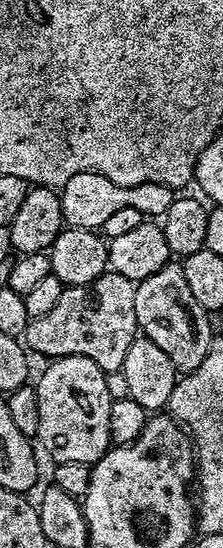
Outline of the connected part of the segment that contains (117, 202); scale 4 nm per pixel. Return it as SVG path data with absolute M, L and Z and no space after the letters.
M77 172L77 176L69 176L69 180L61 187L61 201L63 204L63 221L70 228L85 228L98 231L117 212L117 208L137 208L144 216L151 220L162 219L169 212L177 194L172 187L165 184L150 182L140 186L118 186L109 180L109 176L89 172Z

